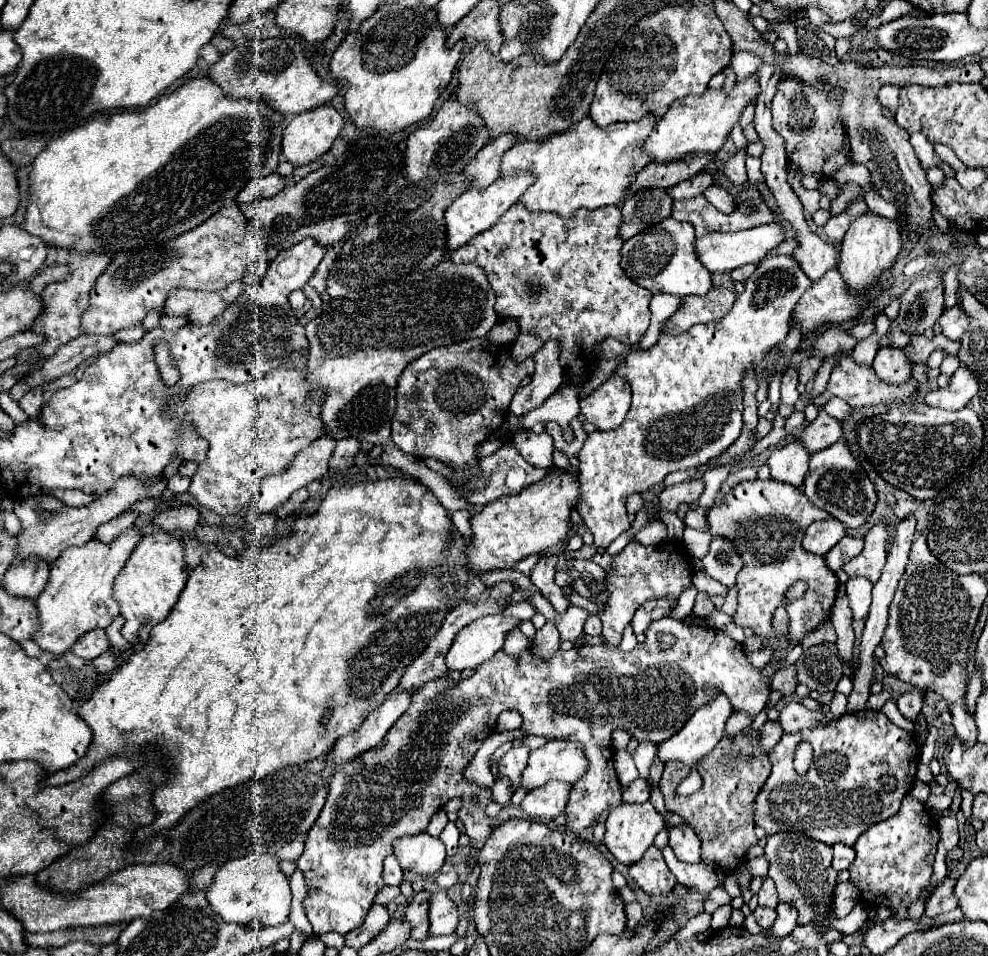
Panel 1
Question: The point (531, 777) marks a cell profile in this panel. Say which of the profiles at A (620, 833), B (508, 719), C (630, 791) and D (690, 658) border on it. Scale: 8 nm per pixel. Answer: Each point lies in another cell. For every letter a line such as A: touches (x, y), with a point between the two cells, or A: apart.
A: apart
B: apart
C: apart
D: touches (582, 750)

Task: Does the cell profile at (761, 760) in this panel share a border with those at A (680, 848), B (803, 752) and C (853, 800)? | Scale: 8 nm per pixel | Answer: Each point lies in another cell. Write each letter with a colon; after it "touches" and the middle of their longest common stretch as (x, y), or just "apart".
A: touches (698, 838)
B: apart
C: touches (761, 788)

